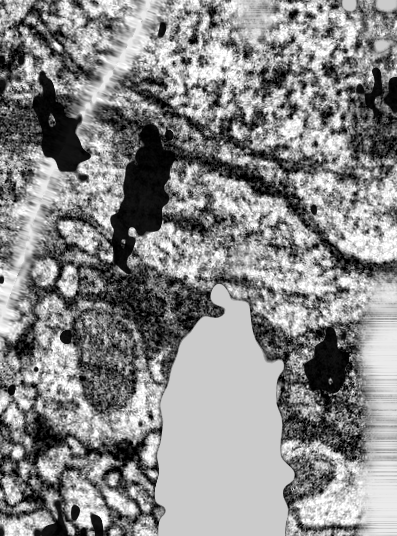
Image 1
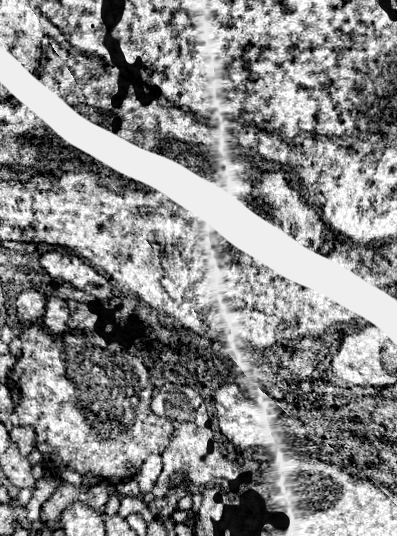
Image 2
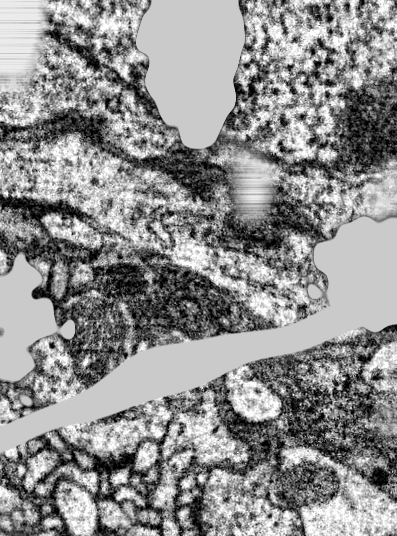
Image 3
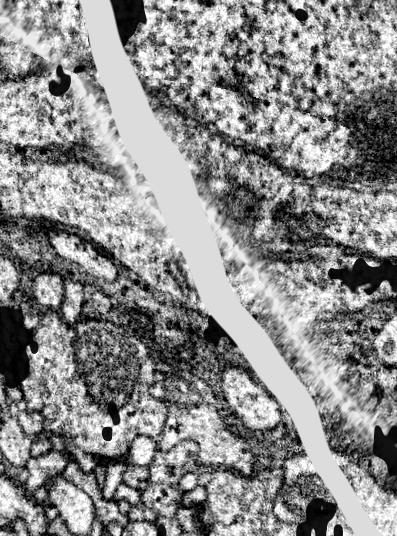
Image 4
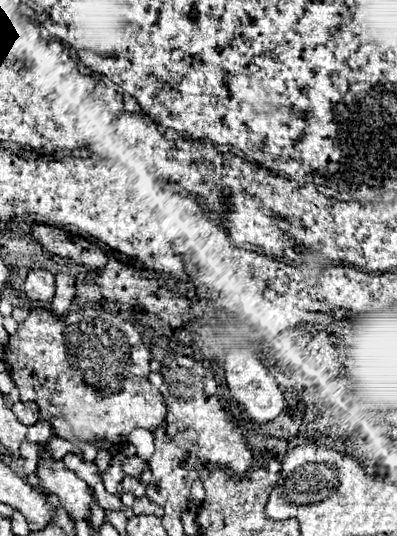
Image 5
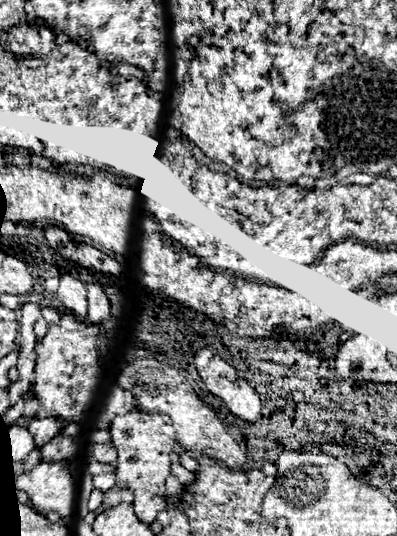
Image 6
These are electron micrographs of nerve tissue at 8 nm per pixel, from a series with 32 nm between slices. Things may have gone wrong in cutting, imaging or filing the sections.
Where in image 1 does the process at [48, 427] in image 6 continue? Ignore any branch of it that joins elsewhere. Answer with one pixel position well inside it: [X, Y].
[26, 396]

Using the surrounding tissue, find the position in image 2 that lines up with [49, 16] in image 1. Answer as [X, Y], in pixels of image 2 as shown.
[54, 6]

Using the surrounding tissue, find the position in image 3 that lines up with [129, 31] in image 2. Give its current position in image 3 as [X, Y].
[120, 34]

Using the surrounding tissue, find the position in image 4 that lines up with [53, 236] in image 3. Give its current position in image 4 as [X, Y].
[65, 256]

